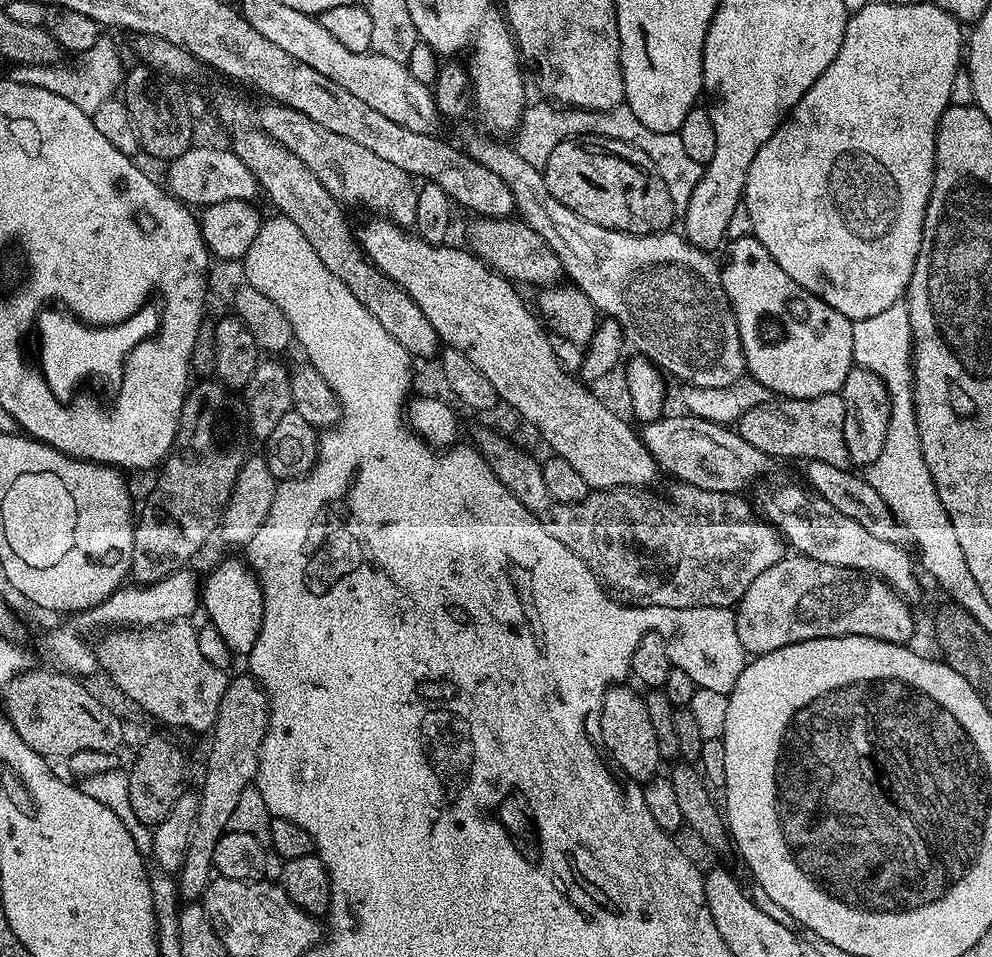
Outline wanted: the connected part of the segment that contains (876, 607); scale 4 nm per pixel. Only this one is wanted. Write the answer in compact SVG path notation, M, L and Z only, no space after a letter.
M788 554L750 582L750 590L746 590L734 611L738 640L745 653L761 656L782 650L782 646L839 636L865 636L907 645L916 632L916 620L908 608L909 601L878 576Z

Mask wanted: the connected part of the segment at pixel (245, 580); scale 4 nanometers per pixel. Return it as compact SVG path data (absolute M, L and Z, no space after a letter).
M243 559L224 560L202 584L202 612L208 615L207 623L218 634L222 634L226 646L240 658L247 657L262 630L264 617L264 595L260 579L251 571Z

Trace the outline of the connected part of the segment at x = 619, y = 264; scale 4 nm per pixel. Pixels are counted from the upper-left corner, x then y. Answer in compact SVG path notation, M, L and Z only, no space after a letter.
M479 134L480 136L472 136L468 140L468 145L466 145L466 151L469 156L475 158L479 164L482 166L486 166L486 170L492 170L494 174L498 174L498 178L502 178L502 182L506 182L506 186L510 188L510 194L514 196L514 202L516 203L516 212L518 213L519 219L523 220L525 224L530 226L530 230L534 230L540 237L542 238L542 242L546 242L546 246L550 246L550 250L554 250L554 254L558 254L558 258L560 259L560 267L562 269L563 275L565 277L569 276L571 283L575 285L575 287L582 289L582 291L586 294L586 298L590 298L590 302L593 306L596 307L597 313L603 314L607 319L616 320L622 326L622 330L624 331L624 339L627 341L629 345L632 344L636 347L635 351L639 353L639 355L643 356L644 359L652 361L653 364L656 365L657 368L660 369L661 372L667 374L669 377L677 376L680 379L680 382L684 384L693 384L694 386L730 386L734 382L738 382L745 375L746 369L744 366L744 351L742 350L742 342L740 341L740 335L738 334L738 322L732 317L732 307L730 306L730 302L728 301L728 295L726 294L726 290L722 286L722 278L720 277L720 269L721 265L719 263L716 264L711 260L709 253L702 248L695 248L688 239L686 239L679 231L669 230L667 232L651 232L650 234L646 234L645 236L635 236L634 234L626 234L625 232L619 232L618 230L610 230L609 228L603 228L602 226L598 226L594 222L586 222L586 218L582 218L578 214L574 214L574 210L570 210L566 206L562 206L562 202L558 202L558 198L554 198L554 194L550 194L550 190L546 186L546 182L544 181L544 173L539 168L535 168L534 166L530 166L530 162L526 162L521 158L518 153L516 153L515 147L508 146L506 148L504 143L497 142L495 139L489 138L487 135Z

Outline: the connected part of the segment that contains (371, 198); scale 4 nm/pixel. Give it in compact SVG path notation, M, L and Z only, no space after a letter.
M275 102L265 105L260 112L260 120L258 116L260 129L270 138L274 138L274 142L286 146L286 150L302 158L302 162L306 162L306 166L314 170L318 182L322 182L322 186L326 186L326 190L341 205L357 204L373 217L390 220L405 230L415 225L418 188L407 172L378 158L374 150L366 150L366 146L358 146L358 142L350 142L350 138L342 138L342 134L326 130L326 126L318 126L318 122L306 118L306 114L290 106Z

